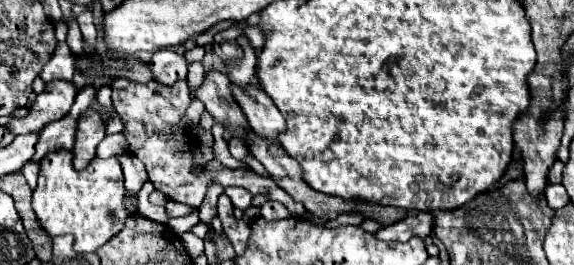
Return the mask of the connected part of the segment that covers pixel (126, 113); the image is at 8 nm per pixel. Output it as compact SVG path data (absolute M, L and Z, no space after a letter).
M114 79L112 83L112 103L114 109L118 113L118 117L124 123L124 137L128 141L128 147L132 151L132 155L136 155L148 173L148 181L162 191L168 199L184 203L188 207L200 207L200 203L204 201L206 195L206 187L208 181L218 181L222 183L222 187L230 187L230 185L238 185L248 189L252 195L264 193L268 195L268 199L282 203L290 215L304 215L306 209L292 201L290 195L286 195L286 191L282 191L270 177L258 175L252 169L226 169L222 167L216 159L210 161L206 165L206 169L200 175L192 175L190 167L192 167L192 157L196 151L196 143L190 141L184 131L180 131L176 125L178 121L184 117L184 111L190 105L190 95L188 95L188 87L186 81L178 81L172 87L162 85L158 81L150 81L146 85L142 83L132 83L126 79Z

